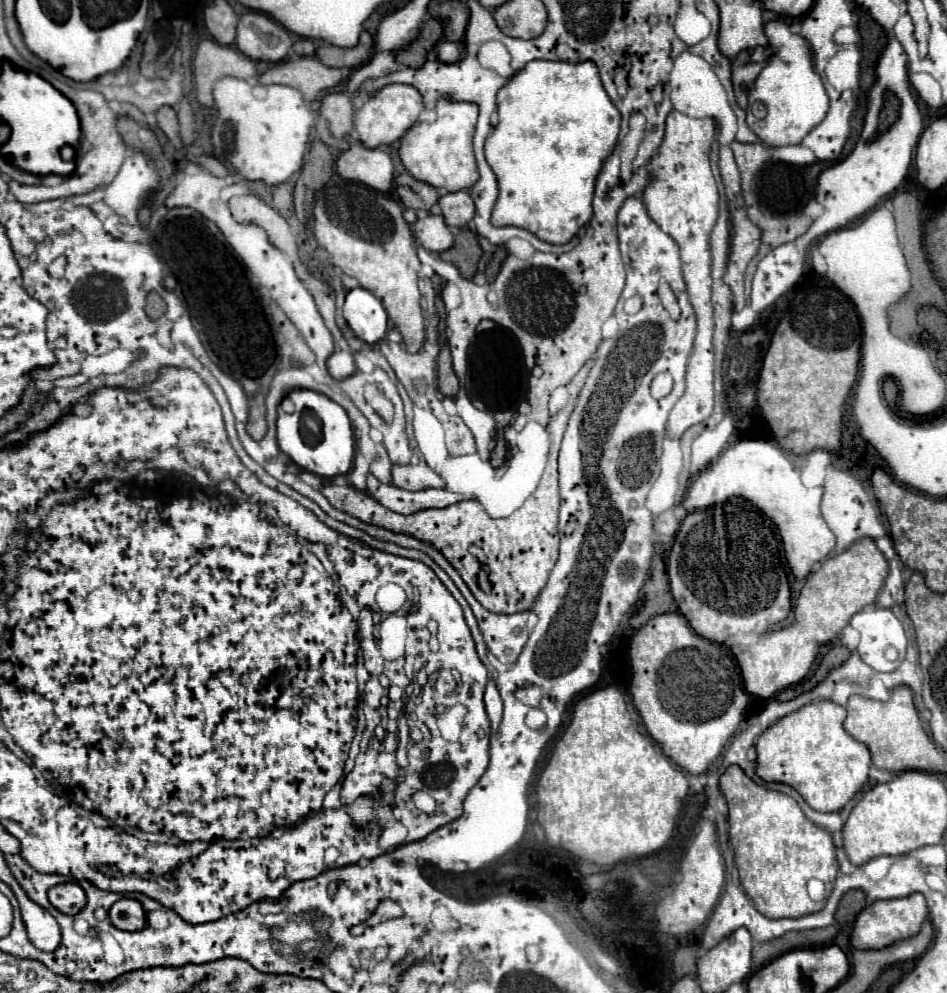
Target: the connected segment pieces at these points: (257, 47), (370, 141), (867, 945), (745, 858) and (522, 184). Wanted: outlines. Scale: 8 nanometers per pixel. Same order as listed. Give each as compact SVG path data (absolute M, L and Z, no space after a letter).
M246 12L238 22L236 46L252 60L280 62L292 48L288 30L262 12Z
M388 84L380 92L376 92L354 116L354 128L360 134L362 144L368 144L368 148L384 146L396 142L406 130L418 120L418 114L424 110L424 102L420 92L414 86L408 84Z
M910 894L906 898L896 898L896 900L880 900L880 902L872 902L870 906L866 906L856 922L854 922L854 930L850 936L850 944L852 948L858 950L880 950L886 948L898 940L916 936L920 932L922 922L928 916L928 906L922 894Z
M730 766L724 772L724 776L720 778L720 790L728 802L730 842L734 846L736 864L740 870L740 882L746 894L754 900L758 912L772 918L784 918L784 916L796 918L822 910L838 874L836 852L830 834L812 824L790 796L758 786L738 766Z
M532 60L528 62L522 70L518 70L498 92L498 116L500 122L494 128L492 136L488 136L486 140L486 160L490 164L490 168L494 170L496 178L498 178L498 186L500 186L500 194L492 212L492 224L494 226L518 226L524 230L530 230L532 234L536 234L540 240L550 242L550 244L566 244L572 240L572 236L590 222L592 218L592 198L594 198L594 184L596 178L602 170L602 162L610 156L610 152L614 150L616 142L618 142L618 132L620 132L620 112L618 108L612 104L612 100L608 98L600 76L598 76L598 68L594 62L586 60L586 62L578 62L578 64L570 64L570 62L552 62L552 60Z

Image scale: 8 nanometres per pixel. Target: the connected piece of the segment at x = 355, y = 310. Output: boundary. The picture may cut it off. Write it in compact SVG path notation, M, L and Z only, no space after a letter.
M352 288L346 294L344 318L352 332L368 344L382 340L388 328L388 314L382 300L366 288Z

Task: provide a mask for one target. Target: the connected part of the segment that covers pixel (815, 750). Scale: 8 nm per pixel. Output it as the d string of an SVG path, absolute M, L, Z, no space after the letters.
M832 700L812 702L766 728L756 742L756 774L764 782L792 786L810 808L838 812L868 780L870 752L842 726L846 708Z

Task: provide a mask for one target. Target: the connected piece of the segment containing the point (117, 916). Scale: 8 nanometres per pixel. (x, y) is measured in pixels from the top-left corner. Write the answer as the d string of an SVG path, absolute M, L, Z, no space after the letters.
M122 898L110 908L110 920L120 930L142 930L146 926L146 912L134 898Z

